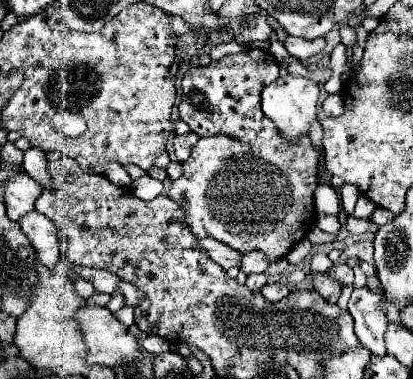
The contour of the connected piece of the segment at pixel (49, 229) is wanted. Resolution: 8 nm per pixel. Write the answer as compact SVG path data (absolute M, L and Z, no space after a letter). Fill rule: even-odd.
M37 210L25 214L21 218L21 230L25 232L25 236L31 240L33 248L37 250L37 258L47 266L53 268L63 260L63 236L57 232L55 224L51 224L51 220L47 220L43 214L39 214Z

